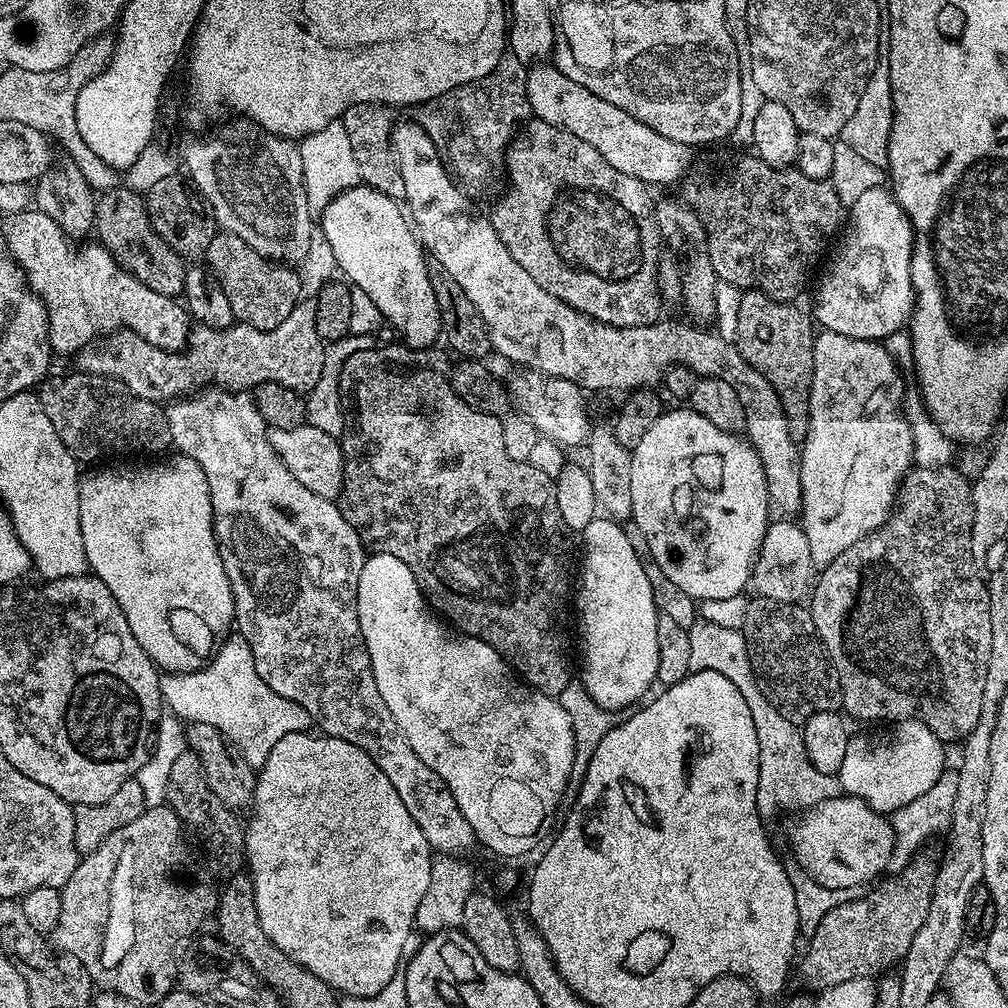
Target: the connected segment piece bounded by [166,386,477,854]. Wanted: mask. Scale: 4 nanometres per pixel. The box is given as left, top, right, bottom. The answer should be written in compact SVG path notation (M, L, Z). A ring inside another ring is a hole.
M208 386L197 391L191 398L181 398L169 403L166 415L175 451L194 458L198 462L198 466L202 466L202 474L206 474L206 482L210 486L210 498L212 499L212 525L216 531L216 545L224 563L226 576L230 578L232 597L236 603L234 628L239 635L245 636L248 645L252 647L254 666L260 677L276 694L282 694L284 698L298 702L298 706L302 706L306 710L306 714L312 716L315 727L323 735L342 738L346 742L358 746L366 754L370 754L370 758L374 758L378 770L382 770L382 774L386 774L386 778L390 778L390 782L394 782L394 790L398 790L398 798L402 798L406 810L410 810L410 818L414 818L414 822L418 822L418 830L422 830L422 834L426 834L426 842L432 847L433 853L464 854L471 844L477 843L470 822L466 822L466 818L462 818L462 810L458 810L458 804L454 802L450 790L440 781L438 774L434 774L434 770L430 770L430 766L426 766L426 762L422 762L422 758L418 758L418 754L414 754L414 750L410 750L410 742L406 742L406 738L400 733L394 722L394 714L390 714L390 710L386 710L386 702L382 702L382 694L378 694L378 682L374 682L374 670L370 662L370 654L364 645L362 626L358 618L358 602L356 601L358 578L362 574L366 549L364 543L358 538L354 526L350 526L350 522L346 522L346 518L333 501L314 494L314 490L306 490L306 486L302 486L302 482L298 482L298 478L294 478L294 474L290 474L287 466L276 457L267 435L265 435L266 425L262 414L258 414L255 399L247 391L225 390Z

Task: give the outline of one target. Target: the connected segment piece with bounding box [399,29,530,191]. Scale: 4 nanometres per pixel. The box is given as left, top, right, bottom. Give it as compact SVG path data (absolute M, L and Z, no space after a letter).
M509 30L500 32L500 56L488 72L480 72L473 80L460 80L460 84L450 84L448 90L434 90L433 96L424 96L424 100L404 100L401 109L413 112L411 115L420 128L426 130L427 136L441 152L445 163L453 172L455 179L467 190L480 190L486 187L501 169L507 147L511 143L514 128L529 117L528 96L525 93L527 71L525 63L518 59L509 46Z

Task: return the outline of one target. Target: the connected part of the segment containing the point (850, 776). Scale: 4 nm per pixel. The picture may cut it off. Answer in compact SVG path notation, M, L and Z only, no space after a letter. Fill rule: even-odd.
M904 718L892 732L892 737L887 740L880 736L877 740L868 740L864 736L849 735L848 745L846 746L846 759L842 762L842 770L838 773L840 787L849 796L862 798L875 812L881 814L891 814L898 811L906 802L914 802L918 794L923 794L925 790L930 790L934 782L946 771L944 764L945 745L935 734L928 729L928 725L919 718Z

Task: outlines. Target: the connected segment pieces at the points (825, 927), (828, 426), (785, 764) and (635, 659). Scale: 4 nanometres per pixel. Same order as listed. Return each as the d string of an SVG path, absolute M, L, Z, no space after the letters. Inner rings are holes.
M912 859L905 868L895 873L897 876L889 880L881 879L872 886L877 888L869 887L865 896L848 900L845 904L844 901L837 903L835 908L831 908L807 937L808 949L804 957L803 952L799 957L798 968L800 964L804 988L833 988L859 976L871 977L872 972L880 974L895 969L910 950L914 934L922 930L926 914L930 914L930 898L934 894L937 867L935 859Z
M824 330L815 337L812 349L814 374L808 403L808 434L800 448L802 502L798 516L810 546L810 558L813 564L823 566L884 525L897 503L900 485L913 467L915 448L912 425L906 422L898 400L892 397L898 364L883 343Z
M697 619L696 623L688 629L688 637L690 638L690 666L693 672L701 672L702 670L714 670L718 674L722 674L726 678L730 678L730 682L734 682L734 686L738 686L738 690L746 698L746 702L750 706L750 714L754 718L754 730L758 734L758 794L756 795L756 805L759 806L761 813L776 812L777 810L798 810L798 802L780 802L780 800L790 800L792 794L804 794L804 810L813 808L815 804L821 804L823 800L834 798L834 790L830 788L822 788L822 782L796 782L796 780L804 780L810 770L804 768L806 762L802 758L802 754L806 754L806 746L804 745L804 733L793 721L788 720L782 713L776 709L776 705L771 703L762 691L760 682L756 678L756 673L752 671L752 662L746 662L746 658L742 658L744 662L740 662L740 650L745 650L743 640L741 640L741 629L727 628L726 626L718 626L714 622Z
M611 518L592 520L584 527L582 539L584 565L581 568L579 565L578 587L574 592L574 616L580 619L580 656L584 659L582 683L598 706L613 710L631 709L649 695L648 687L657 683L658 613L650 578L646 578L646 570L642 570L642 562L638 562L638 554L634 546L630 546L630 538L626 538L623 527L617 521Z

